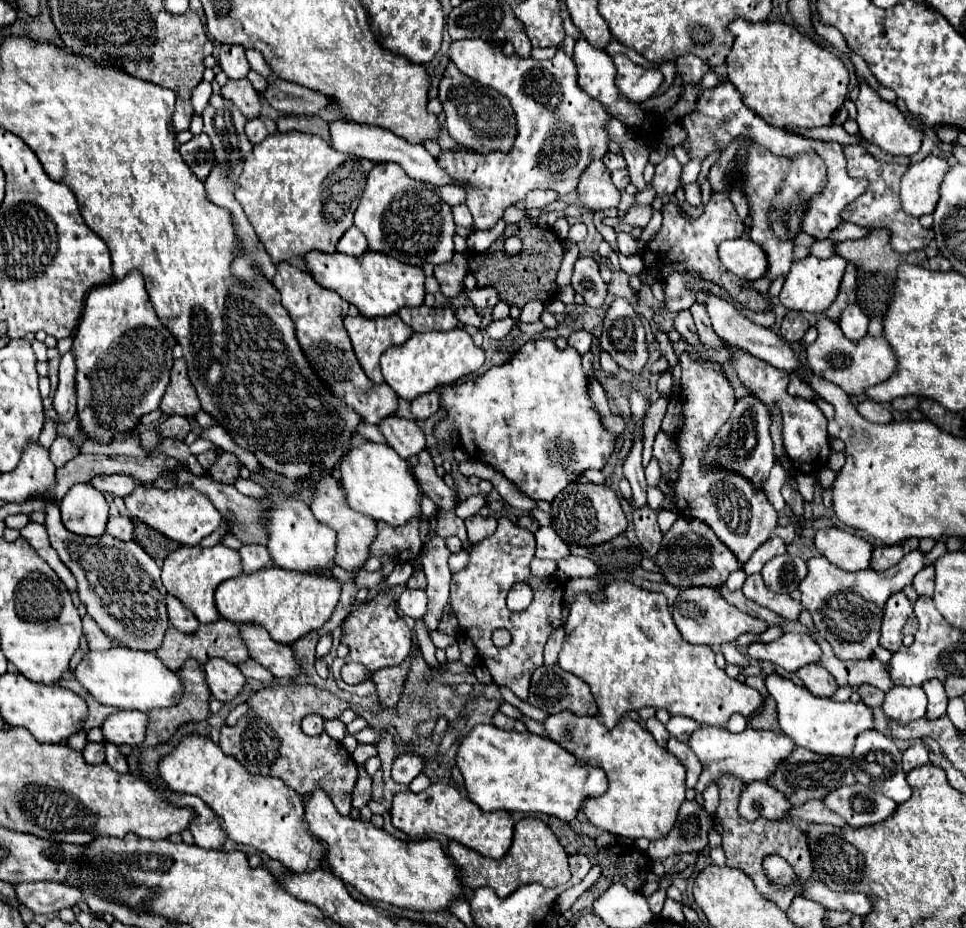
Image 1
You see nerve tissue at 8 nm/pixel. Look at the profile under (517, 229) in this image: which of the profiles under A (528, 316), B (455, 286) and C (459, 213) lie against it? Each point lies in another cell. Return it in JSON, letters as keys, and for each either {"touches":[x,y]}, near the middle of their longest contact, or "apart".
{"A":{"touches":[530,301]},"B":{"touches":[467,262]},"C":"apart"}

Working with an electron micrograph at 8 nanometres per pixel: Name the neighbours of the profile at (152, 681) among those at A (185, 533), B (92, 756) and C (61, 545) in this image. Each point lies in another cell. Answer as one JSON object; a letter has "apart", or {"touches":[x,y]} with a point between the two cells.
{"A":"apart","B":"apart","C":{"touches":[135,648]}}

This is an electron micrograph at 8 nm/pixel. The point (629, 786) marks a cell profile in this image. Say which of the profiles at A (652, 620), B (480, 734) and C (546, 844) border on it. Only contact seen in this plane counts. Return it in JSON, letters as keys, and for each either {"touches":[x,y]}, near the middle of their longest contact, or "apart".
{"A":{"touches":[606,725]},"B":{"touches":[584,762]},"C":"apart"}

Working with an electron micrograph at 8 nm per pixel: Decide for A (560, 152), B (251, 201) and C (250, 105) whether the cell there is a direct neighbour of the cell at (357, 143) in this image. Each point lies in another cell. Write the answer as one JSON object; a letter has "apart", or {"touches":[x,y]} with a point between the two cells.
{"A":{"touches":[443,170]},"B":{"touches":[349,154]},"C":"apart"}

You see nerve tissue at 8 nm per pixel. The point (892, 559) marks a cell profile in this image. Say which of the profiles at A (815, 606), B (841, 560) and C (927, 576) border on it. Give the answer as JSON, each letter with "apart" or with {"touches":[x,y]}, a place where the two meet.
{"A":{"touches":[895,564]},"B":{"touches":[870,557]},"C":"apart"}

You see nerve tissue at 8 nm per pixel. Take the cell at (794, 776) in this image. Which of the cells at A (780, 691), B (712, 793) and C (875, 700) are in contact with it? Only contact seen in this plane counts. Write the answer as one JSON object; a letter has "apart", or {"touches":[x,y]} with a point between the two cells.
{"A":{"touches":[822,754]},"B":"apart","C":"apart"}

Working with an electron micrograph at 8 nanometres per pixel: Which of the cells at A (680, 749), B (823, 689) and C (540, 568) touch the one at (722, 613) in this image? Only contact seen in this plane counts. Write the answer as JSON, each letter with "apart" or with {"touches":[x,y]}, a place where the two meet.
{"A":"apart","B":"apart","C":"apart"}

